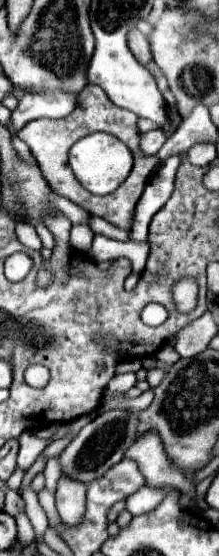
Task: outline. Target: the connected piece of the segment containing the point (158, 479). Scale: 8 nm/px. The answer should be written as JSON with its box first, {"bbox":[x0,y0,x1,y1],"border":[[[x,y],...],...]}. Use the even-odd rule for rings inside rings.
{"bbox":[126,428,194,506],"border":[[[152,428],[152,430],[148,430],[148,432],[140,434],[140,436],[130,446],[126,456],[134,458],[138,462],[148,486],[172,486],[172,488],[178,488],[180,492],[190,494],[192,506],[194,506],[194,484],[170,460],[160,434]],[[140,436],[150,436],[150,440],[140,438]]]}

